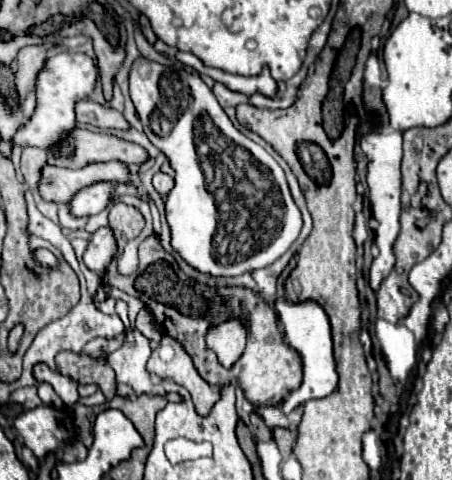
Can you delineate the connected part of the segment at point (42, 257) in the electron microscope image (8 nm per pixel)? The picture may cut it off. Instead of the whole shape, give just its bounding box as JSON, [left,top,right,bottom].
[35,248,57,268]

